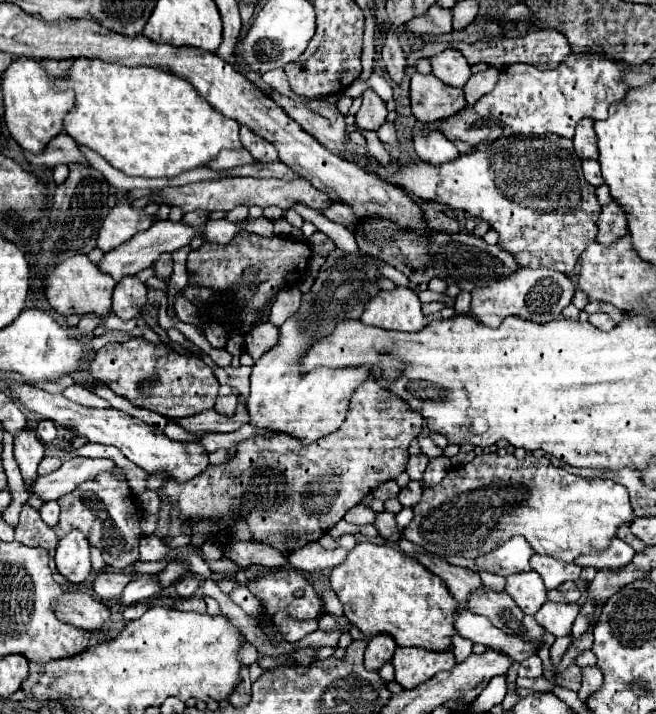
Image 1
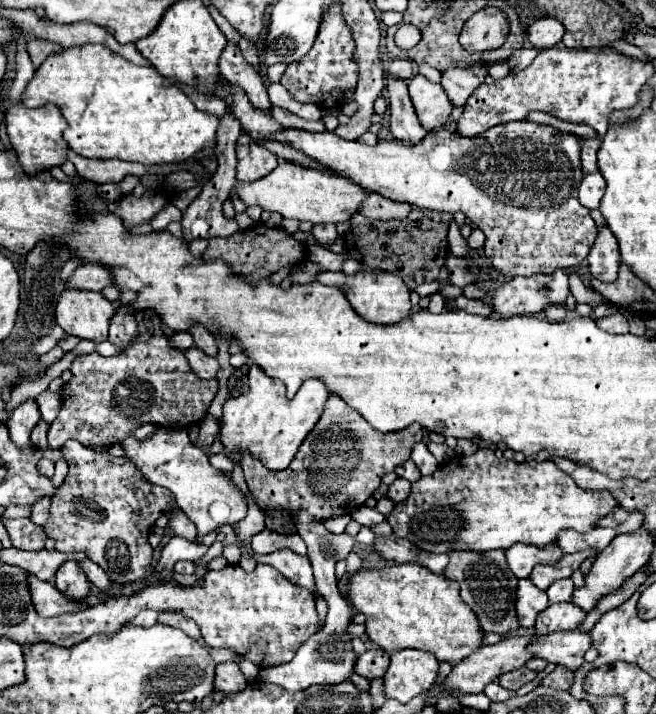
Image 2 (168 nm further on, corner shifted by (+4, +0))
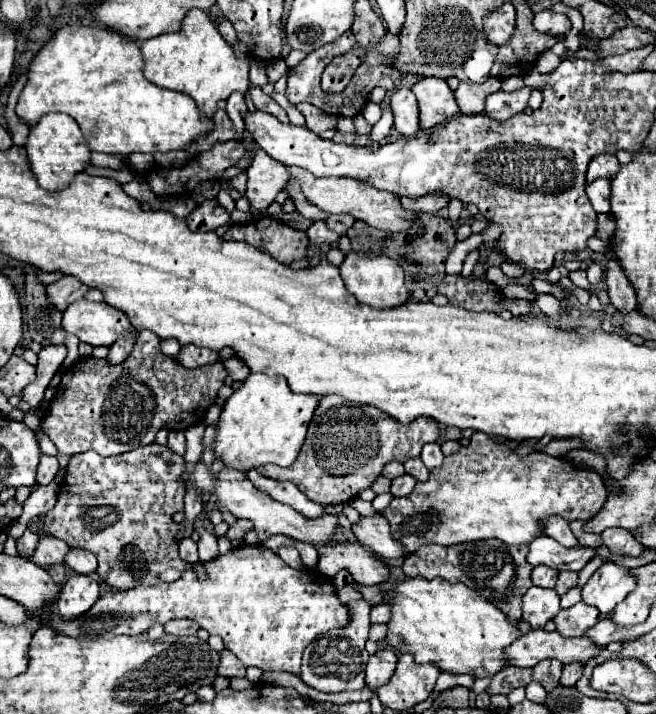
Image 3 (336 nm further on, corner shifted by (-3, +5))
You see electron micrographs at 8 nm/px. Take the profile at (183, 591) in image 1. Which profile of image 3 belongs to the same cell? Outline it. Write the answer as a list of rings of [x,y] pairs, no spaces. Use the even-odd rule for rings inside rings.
[[[186,538],[186,540],[180,542],[180,558],[184,562],[188,562],[188,564],[198,562],[198,546],[196,546],[196,542],[192,538]]]

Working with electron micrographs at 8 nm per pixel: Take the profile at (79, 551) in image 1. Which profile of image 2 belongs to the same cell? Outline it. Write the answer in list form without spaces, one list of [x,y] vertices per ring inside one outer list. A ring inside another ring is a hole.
[[[67,561],[59,567],[59,571],[55,575],[55,587],[69,601],[75,601],[75,603],[87,601],[87,597],[89,597],[89,581],[77,561]]]

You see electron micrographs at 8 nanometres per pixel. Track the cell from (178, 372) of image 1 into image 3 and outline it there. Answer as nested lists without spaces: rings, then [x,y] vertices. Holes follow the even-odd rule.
[[[142,330],[132,354],[122,364],[108,364],[108,360],[98,358],[80,358],[72,368],[62,376],[56,396],[50,404],[48,414],[40,422],[40,428],[50,436],[60,454],[74,456],[84,450],[96,450],[102,456],[130,452],[140,446],[154,442],[154,436],[160,428],[166,430],[186,430],[196,422],[202,422],[210,404],[216,402],[218,390],[228,376],[226,368],[216,362],[204,368],[184,368],[172,356],[166,356],[160,350],[160,338],[150,330]]]

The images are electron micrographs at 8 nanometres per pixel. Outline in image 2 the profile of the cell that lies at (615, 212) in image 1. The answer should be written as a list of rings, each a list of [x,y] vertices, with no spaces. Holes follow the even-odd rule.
[[[603,227],[601,233],[597,235],[587,261],[589,261],[589,271],[595,279],[601,279],[605,283],[617,279],[617,271],[621,265],[619,245],[609,227]]]

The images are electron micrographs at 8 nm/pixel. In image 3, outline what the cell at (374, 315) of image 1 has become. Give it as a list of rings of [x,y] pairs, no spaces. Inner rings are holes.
[[[350,252],[340,266],[340,274],[346,284],[346,290],[350,294],[354,294],[358,302],[368,304],[372,308],[378,308],[378,310],[380,308],[396,308],[396,306],[408,302],[408,298],[410,298],[402,266],[398,266],[396,260],[392,260],[388,256]]]

